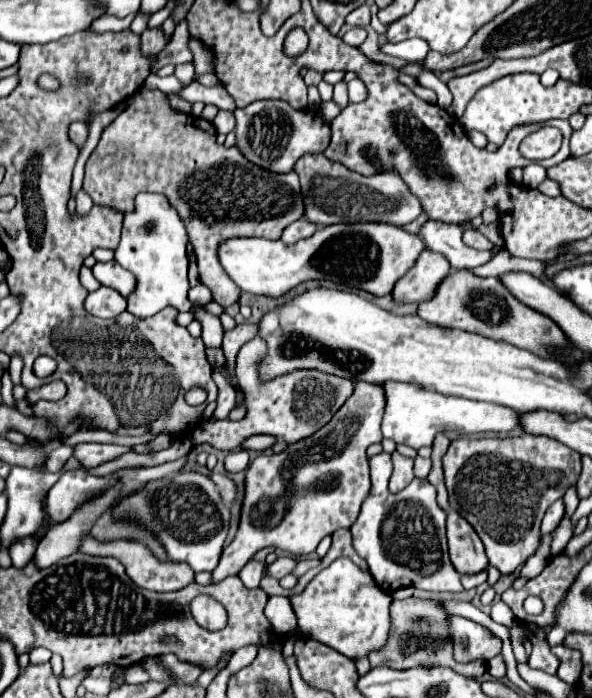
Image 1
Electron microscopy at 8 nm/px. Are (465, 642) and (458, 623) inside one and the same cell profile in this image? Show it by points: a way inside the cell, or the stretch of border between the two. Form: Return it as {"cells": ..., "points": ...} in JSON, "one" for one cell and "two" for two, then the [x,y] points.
{"cells":"one","points":[[462,633]]}

